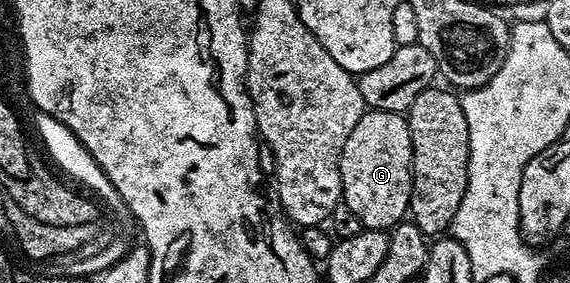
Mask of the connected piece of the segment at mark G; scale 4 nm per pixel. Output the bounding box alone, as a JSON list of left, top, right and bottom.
[340,110,412,231]

